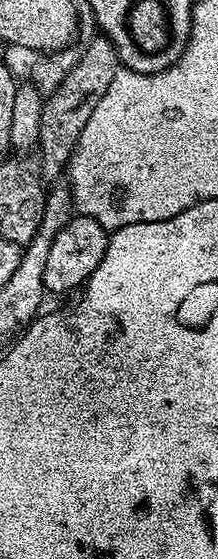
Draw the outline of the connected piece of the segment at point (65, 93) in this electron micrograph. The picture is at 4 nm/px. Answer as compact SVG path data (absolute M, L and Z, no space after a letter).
M97 35L86 45L86 50L77 54L74 65L59 85L43 100L40 133L36 153L42 156L40 176L43 182L53 183L67 172L70 156L78 147L78 140L91 118L96 105L103 98L120 68L118 52L104 35Z

